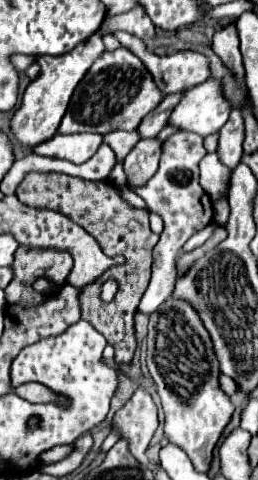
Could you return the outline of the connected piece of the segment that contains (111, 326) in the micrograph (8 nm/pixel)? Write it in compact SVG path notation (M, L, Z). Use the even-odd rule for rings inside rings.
M27 173L25 179L17 187L17 197L21 203L29 207L47 207L53 211L59 211L79 223L83 229L87 229L89 235L97 239L103 253L107 257L125 255L125 265L113 265L101 279L81 289L81 313L83 319L89 321L115 349L115 361L117 363L129 363L133 359L137 341L135 341L135 311L137 305L149 285L151 279L151 251L159 241L159 235L155 235L149 229L149 213L143 209L131 207L121 195L117 193L117 187L111 181L83 181L79 177L63 175L63 173ZM113 277L119 283L119 291L111 303L103 303L99 299L101 285Z

